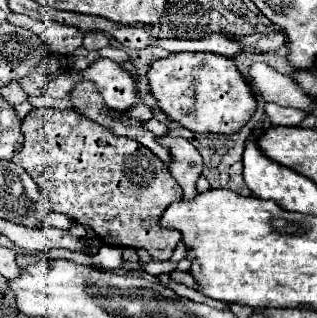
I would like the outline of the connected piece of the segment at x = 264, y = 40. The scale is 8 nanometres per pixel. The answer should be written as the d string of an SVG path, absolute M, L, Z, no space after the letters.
M274 32L274 34L252 34L252 36L244 36L244 38L236 38L238 42L242 42L244 46L252 46L260 52L268 52L268 50L278 50L282 44L286 44L286 36L282 32Z

